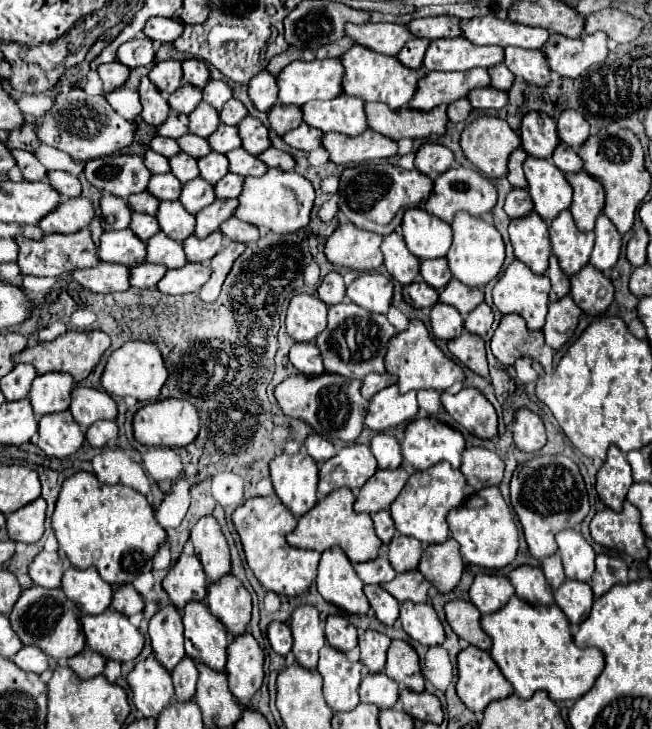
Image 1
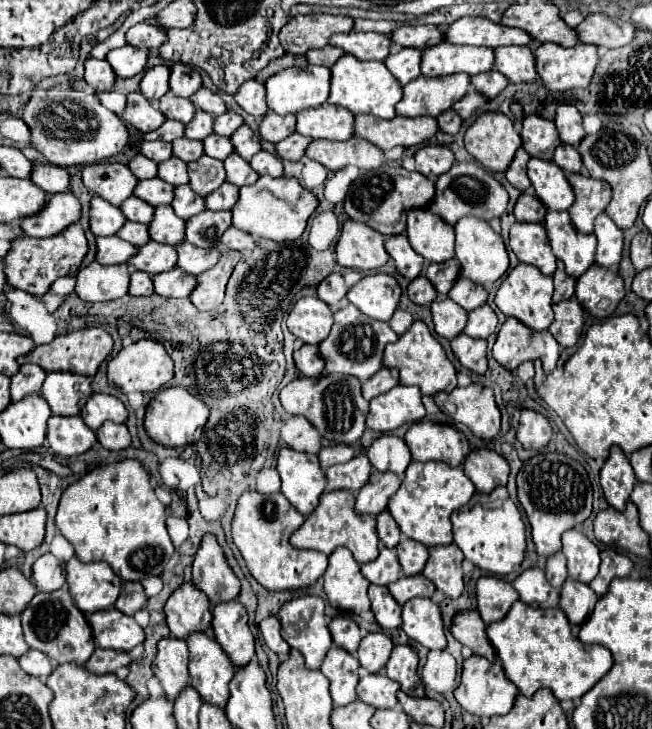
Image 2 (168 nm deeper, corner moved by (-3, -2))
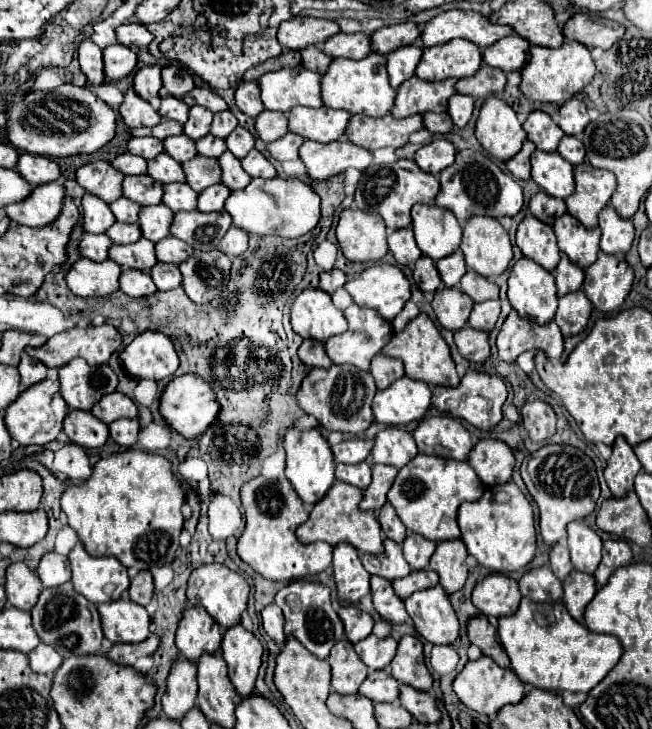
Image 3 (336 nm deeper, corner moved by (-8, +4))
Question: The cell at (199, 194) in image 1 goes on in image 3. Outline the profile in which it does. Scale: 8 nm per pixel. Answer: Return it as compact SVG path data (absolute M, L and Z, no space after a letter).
M164 184L164 200L166 206L170 206L172 212L182 212L182 210L196 210L198 202L198 192L190 190L188 184Z

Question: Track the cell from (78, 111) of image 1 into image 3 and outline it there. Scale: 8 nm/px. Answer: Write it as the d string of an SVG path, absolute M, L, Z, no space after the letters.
M62 84L50 92L34 90L24 102L8 108L10 128L8 140L22 152L64 158L76 154L92 154L106 146L116 136L116 112L96 98L88 88Z

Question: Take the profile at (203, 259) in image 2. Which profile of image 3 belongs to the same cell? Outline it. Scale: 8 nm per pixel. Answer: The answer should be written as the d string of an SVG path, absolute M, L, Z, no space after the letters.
M168 236L156 244L156 256L160 262L172 262L172 264L182 264L186 258L194 254L194 248L174 236Z

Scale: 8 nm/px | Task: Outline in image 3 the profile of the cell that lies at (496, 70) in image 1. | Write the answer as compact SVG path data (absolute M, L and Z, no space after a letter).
M482 64L474 76L460 78L456 82L456 90L460 94L468 94L474 98L488 98L492 94L502 94L504 86L506 86L506 74L486 64Z

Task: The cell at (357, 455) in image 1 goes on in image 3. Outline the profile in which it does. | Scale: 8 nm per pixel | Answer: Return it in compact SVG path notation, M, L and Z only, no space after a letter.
M368 462L360 464L336 464L336 480L354 484L362 490L366 490L372 482L372 470Z

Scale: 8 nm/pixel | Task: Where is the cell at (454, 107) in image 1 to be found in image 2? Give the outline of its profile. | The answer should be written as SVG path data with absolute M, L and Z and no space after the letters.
M449 110L441 116L437 116L437 124L439 124L439 130L441 132L447 132L447 134L457 134L459 128L461 128L461 118L457 116L457 112Z

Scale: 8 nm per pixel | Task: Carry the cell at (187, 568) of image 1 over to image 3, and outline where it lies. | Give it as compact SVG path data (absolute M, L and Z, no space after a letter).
M186 606L176 630L176 646L180 654L196 662L204 652L214 654L220 648L220 642L222 632L218 622L214 622L202 606Z

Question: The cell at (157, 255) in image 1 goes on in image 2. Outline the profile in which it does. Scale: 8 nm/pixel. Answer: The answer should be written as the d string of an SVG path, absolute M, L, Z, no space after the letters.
M147 242L145 246L137 248L137 254L133 258L129 258L125 264L133 266L137 270L143 270L151 276L159 274L159 272L167 272L173 270L177 262L177 252L173 246L167 244L157 244L157 242Z

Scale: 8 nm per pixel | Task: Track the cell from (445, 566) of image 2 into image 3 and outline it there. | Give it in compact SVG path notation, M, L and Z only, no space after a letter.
M444 540L436 544L436 552L430 558L430 568L438 572L446 594L462 590L468 576L468 568L464 564L466 556L468 554L462 540Z

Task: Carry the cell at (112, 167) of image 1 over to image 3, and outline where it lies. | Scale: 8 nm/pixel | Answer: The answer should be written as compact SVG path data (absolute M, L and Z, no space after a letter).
M90 162L76 172L76 182L86 188L86 192L100 196L104 202L114 202L122 196L122 178L120 170L114 170L110 162Z

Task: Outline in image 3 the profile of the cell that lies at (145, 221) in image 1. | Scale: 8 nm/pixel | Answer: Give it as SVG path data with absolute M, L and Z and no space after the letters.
M112 224L106 234L112 238L114 244L132 244L142 238L142 230L138 230L138 224Z

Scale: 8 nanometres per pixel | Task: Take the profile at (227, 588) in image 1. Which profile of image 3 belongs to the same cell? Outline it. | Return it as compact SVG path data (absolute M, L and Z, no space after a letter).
M240 622L230 626L222 638L222 656L228 664L228 674L236 692L248 696L254 692L254 682L262 664L262 644Z

